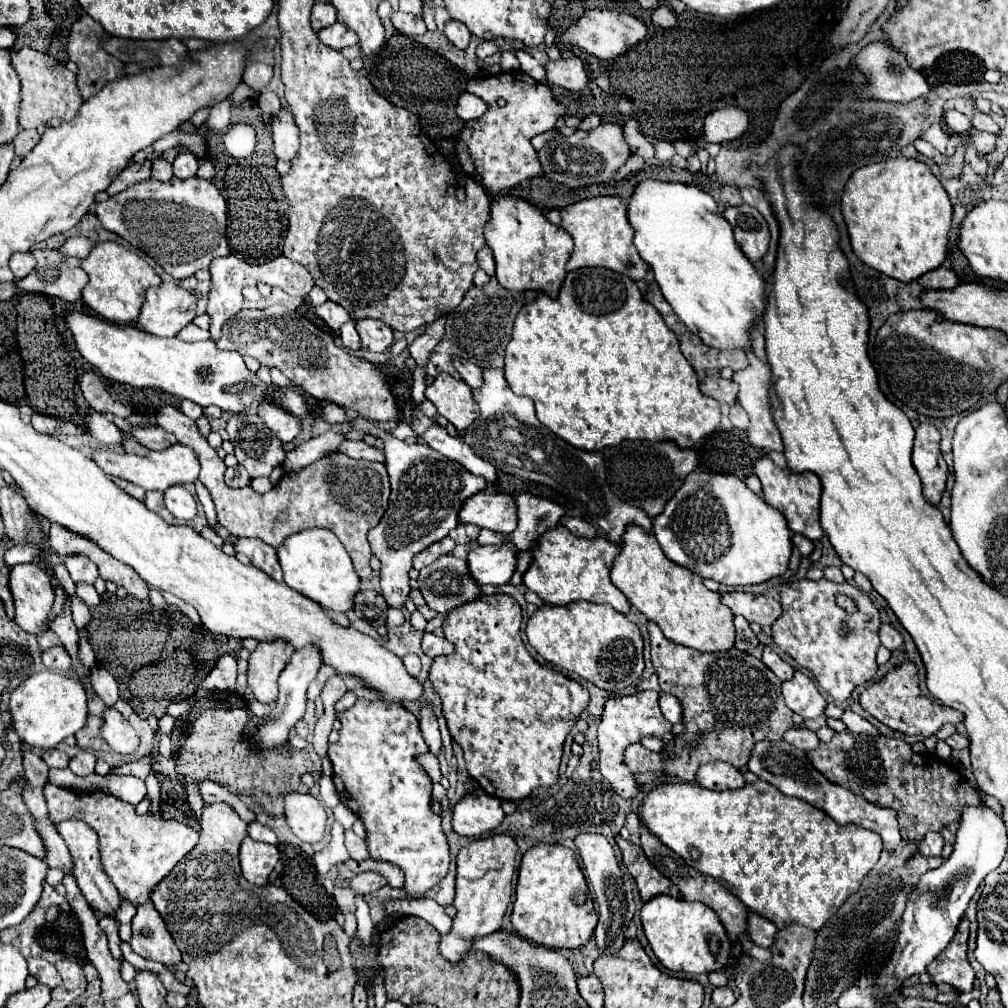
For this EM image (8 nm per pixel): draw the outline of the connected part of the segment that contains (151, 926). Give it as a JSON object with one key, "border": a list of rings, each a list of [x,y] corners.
{"border":[[[154,905],[138,907],[138,913],[132,919],[132,949],[144,959],[158,961],[166,967],[174,967],[182,961],[180,949],[176,947],[166,923]]]}

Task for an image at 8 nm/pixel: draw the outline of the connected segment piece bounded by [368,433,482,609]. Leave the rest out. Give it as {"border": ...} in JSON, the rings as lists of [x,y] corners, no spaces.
{"border":[[[388,433],[382,437],[382,441],[384,453],[388,451],[388,475],[392,495],[382,521],[374,529],[370,529],[368,541],[372,553],[382,563],[382,597],[390,607],[404,609],[410,593],[408,571],[412,569],[410,565],[414,555],[424,551],[428,545],[444,539],[448,531],[458,525],[458,511],[462,507],[462,501],[482,491],[482,481],[478,481],[478,477],[470,477],[466,469],[454,465],[454,461],[446,461],[446,457],[442,457],[428,445],[406,445],[404,441],[394,439]]]}

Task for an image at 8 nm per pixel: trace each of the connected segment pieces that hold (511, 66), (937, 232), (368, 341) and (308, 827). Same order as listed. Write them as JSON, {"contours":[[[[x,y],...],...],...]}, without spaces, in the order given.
{"contours":[[[[504,51],[504,53],[502,53],[500,65],[502,65],[502,71],[514,71],[514,69],[520,69],[520,63],[518,63],[518,59],[516,59],[516,55],[514,55],[512,51]]],[[[896,157],[860,167],[842,191],[840,211],[854,253],[880,273],[914,281],[944,261],[952,205],[946,189],[924,161]]],[[[360,319],[356,323],[356,329],[360,333],[360,343],[362,343],[364,351],[378,351],[378,353],[382,353],[394,341],[392,329],[386,323],[376,321],[376,319]]],[[[290,793],[284,801],[284,813],[290,829],[304,843],[318,843],[326,831],[326,811],[310,793]]]]}

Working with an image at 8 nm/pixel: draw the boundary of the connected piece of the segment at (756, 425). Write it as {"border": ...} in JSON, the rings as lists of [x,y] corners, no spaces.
{"border":[[[750,351],[748,353],[748,361],[750,365],[744,369],[744,371],[738,371],[734,373],[734,381],[740,385],[740,393],[738,393],[738,403],[744,407],[744,411],[750,415],[750,427],[748,427],[748,439],[752,445],[760,447],[760,449],[768,449],[768,451],[784,451],[784,443],[782,443],[782,437],[780,437],[780,431],[774,423],[774,417],[772,417],[772,405],[770,405],[770,391],[768,391],[768,385],[770,385],[770,377],[772,377],[772,371],[766,363],[762,363],[760,359],[756,359],[756,355]]]}

